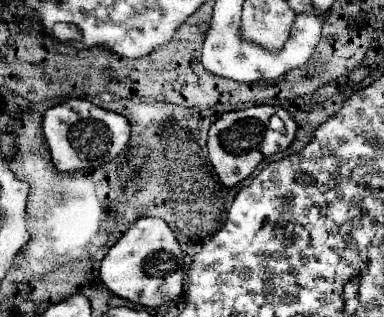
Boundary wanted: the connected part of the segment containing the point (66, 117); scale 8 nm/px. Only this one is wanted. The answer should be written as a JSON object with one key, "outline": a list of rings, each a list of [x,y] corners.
{"outline":[[[76,98],[48,108],[42,120],[42,128],[58,172],[80,172],[112,162],[128,148],[130,140],[130,122],[124,116],[102,110],[88,100]]]}

